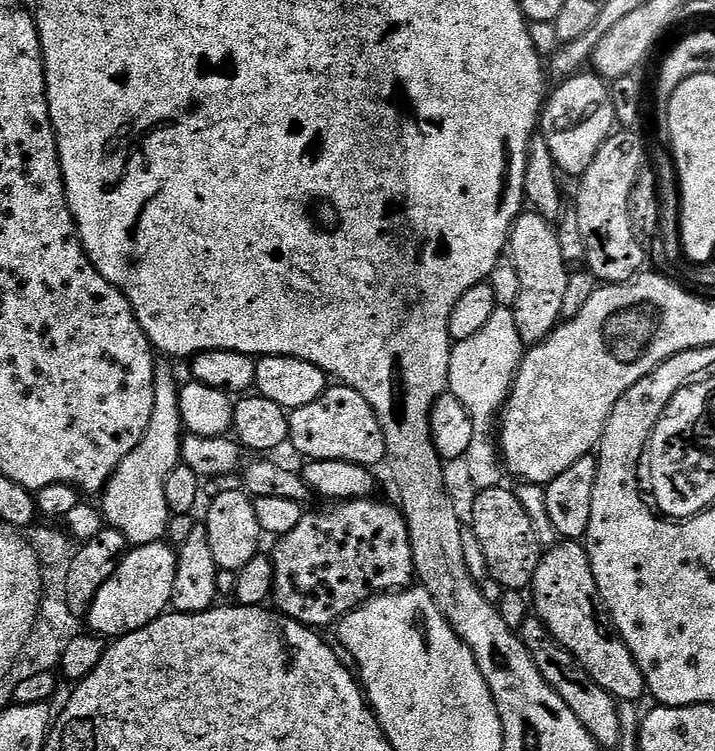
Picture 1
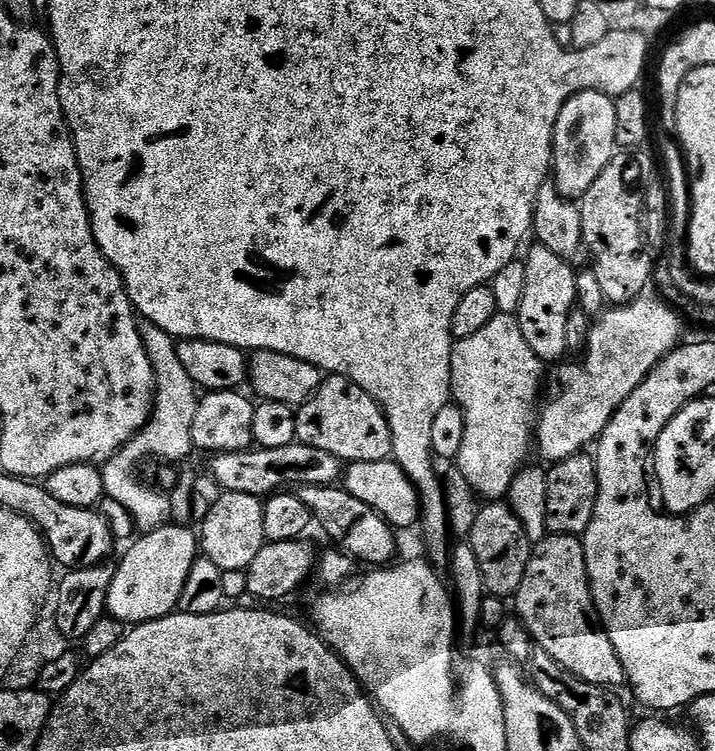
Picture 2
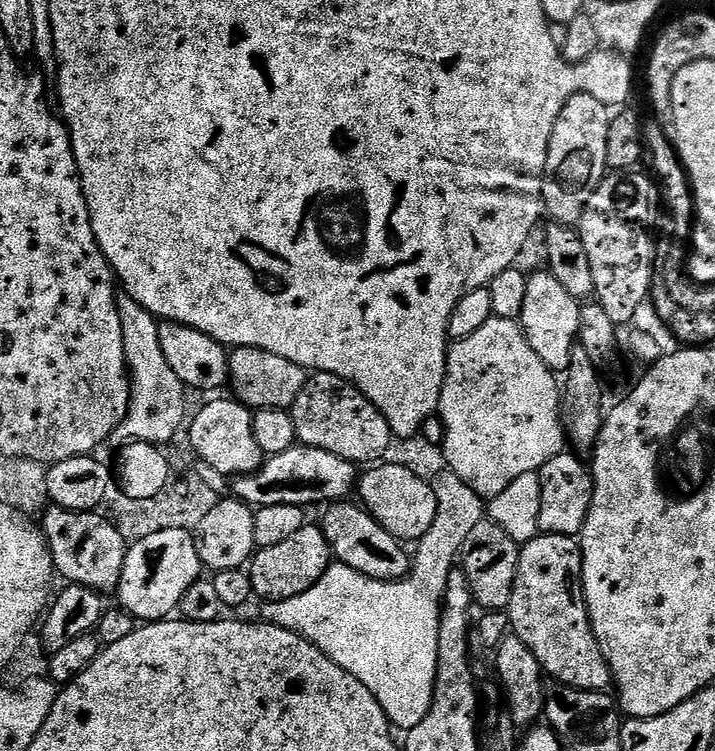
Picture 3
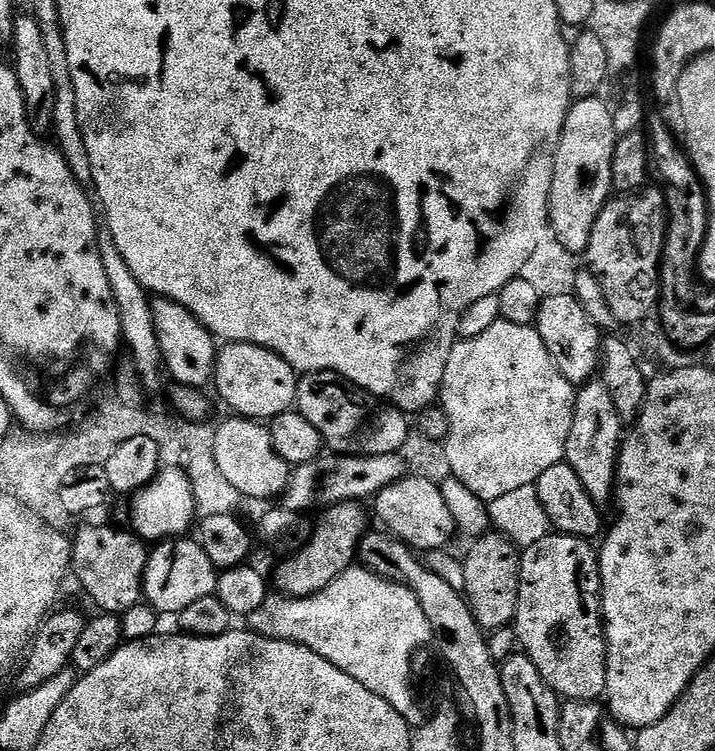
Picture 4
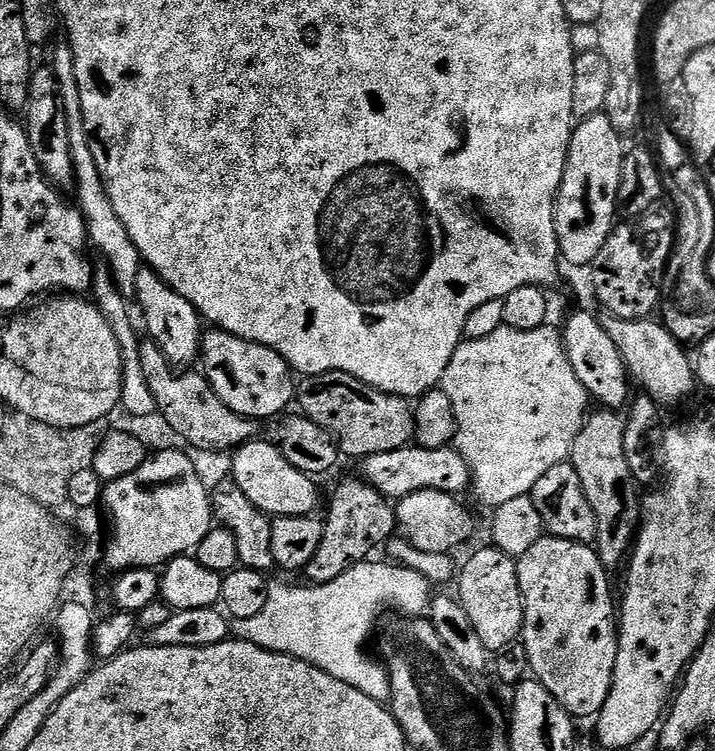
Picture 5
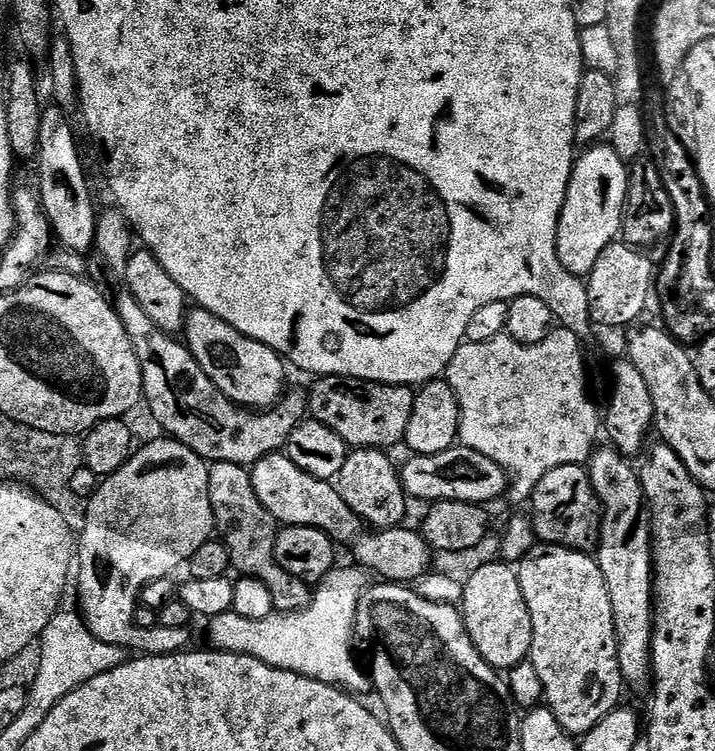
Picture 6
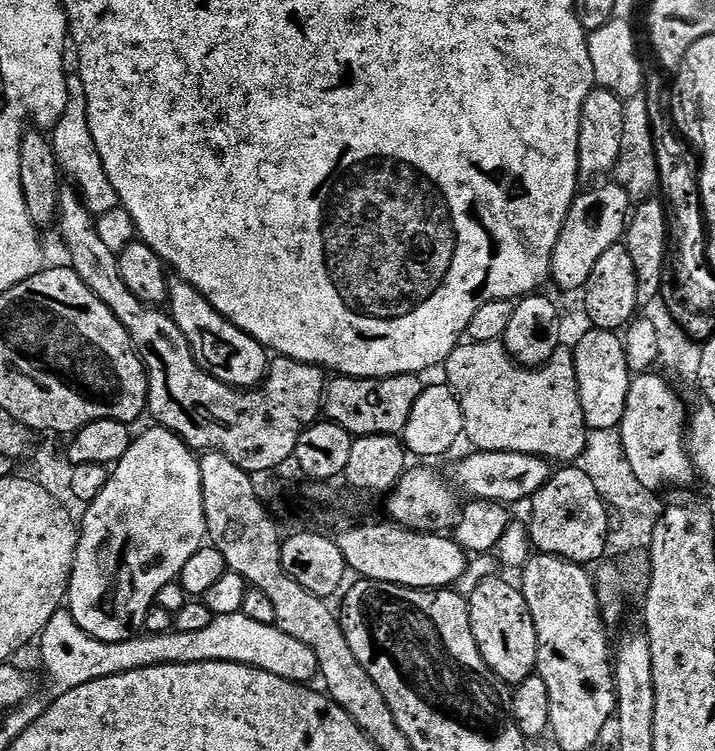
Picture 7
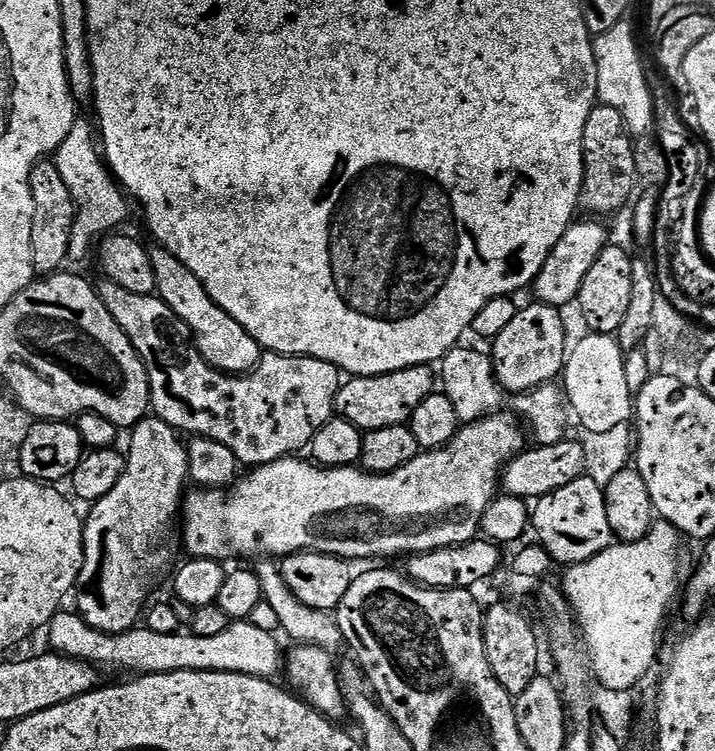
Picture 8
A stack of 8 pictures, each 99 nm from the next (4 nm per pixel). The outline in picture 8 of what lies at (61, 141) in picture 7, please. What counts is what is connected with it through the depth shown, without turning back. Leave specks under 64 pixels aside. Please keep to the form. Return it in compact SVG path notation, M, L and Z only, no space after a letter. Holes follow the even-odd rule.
M77 117L65 141L54 153L54 159L58 172L65 179L71 197L74 198L76 208L75 226L71 230L65 267L75 276L88 278L89 258L91 250L92 253L94 250L94 244L92 248L94 238L100 235L103 237L119 229L116 227L127 218L130 202L99 150L93 123L91 126L84 117Z

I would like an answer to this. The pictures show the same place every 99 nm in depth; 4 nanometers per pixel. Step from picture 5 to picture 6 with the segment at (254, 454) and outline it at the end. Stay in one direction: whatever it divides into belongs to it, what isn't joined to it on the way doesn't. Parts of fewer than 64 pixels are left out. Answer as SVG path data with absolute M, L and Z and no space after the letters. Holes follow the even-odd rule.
M283 451L271 452L251 465L250 471L258 502L262 502L266 511L281 525L317 528L337 545L345 544L352 548L352 556L356 559L353 561L369 573L377 572L381 581L408 586L413 583L411 580L420 582L429 575L428 567L432 564L434 552L419 531L411 532L408 526L384 531L366 530L365 522L350 506L346 506L335 483L306 474L306 470L294 466Z

